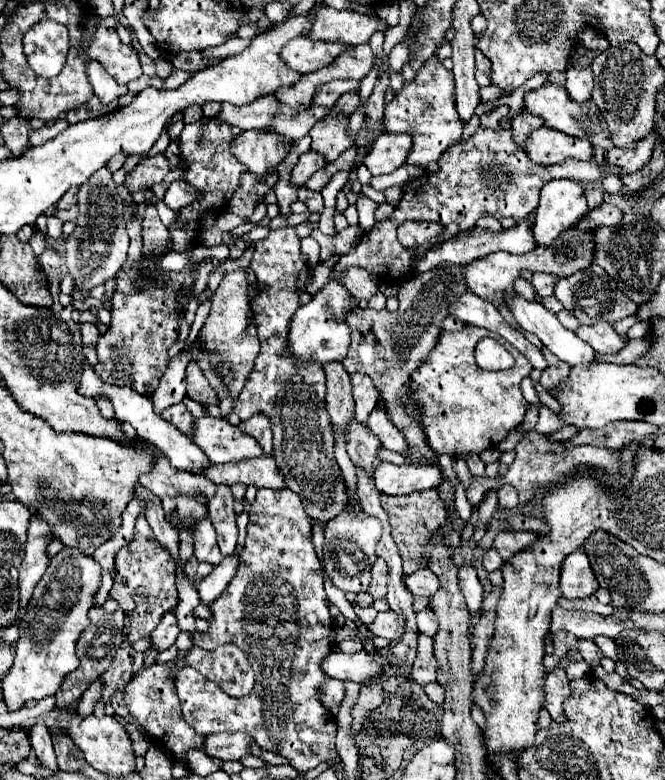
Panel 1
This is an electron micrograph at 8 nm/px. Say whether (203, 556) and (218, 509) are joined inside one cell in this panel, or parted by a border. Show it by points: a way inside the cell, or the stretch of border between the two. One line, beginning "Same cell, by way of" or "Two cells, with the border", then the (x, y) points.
Two cells, with the border (207, 515), (208, 518), (211, 520), (213, 527), (215, 528), (217, 543), (219, 549), (221, 550), (221, 553), (224, 556)

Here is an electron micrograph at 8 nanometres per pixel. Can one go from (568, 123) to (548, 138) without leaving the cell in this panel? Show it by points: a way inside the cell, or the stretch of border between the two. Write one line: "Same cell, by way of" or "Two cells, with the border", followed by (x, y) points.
Two cells, with the border (544, 124), (548, 125), (548, 128), (557, 129), (557, 131), (566, 133), (568, 136), (590, 141), (591, 145), (594, 147)

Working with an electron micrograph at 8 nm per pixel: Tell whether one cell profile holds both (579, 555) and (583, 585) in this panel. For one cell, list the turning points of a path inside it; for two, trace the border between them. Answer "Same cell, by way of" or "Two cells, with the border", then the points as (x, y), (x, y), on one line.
Same cell, by way of (577, 570)

